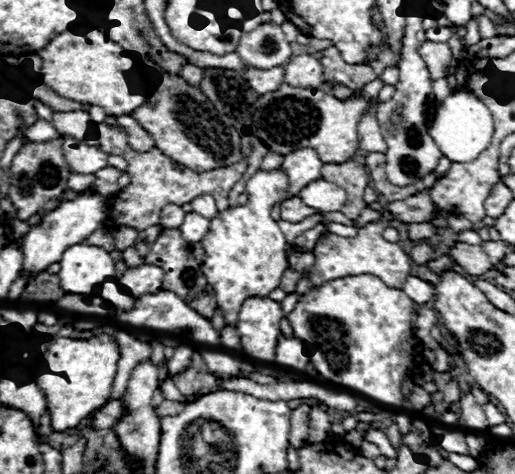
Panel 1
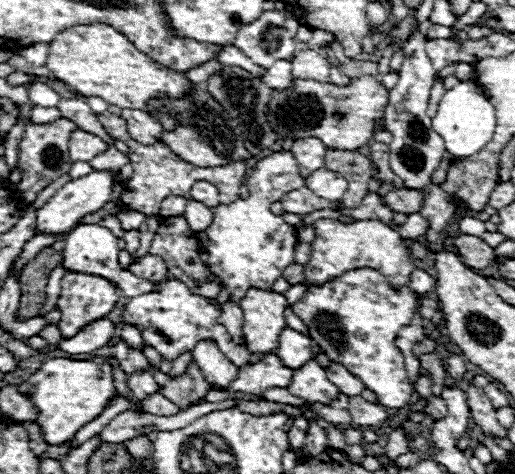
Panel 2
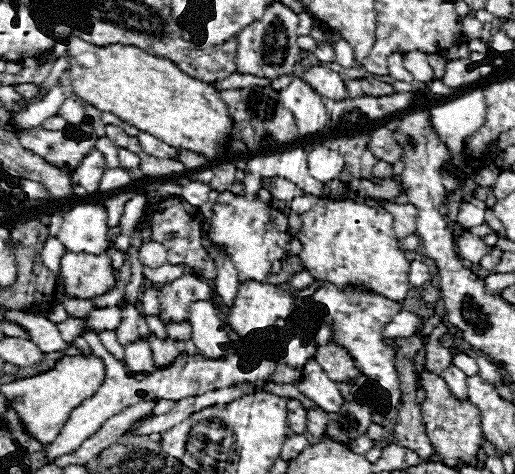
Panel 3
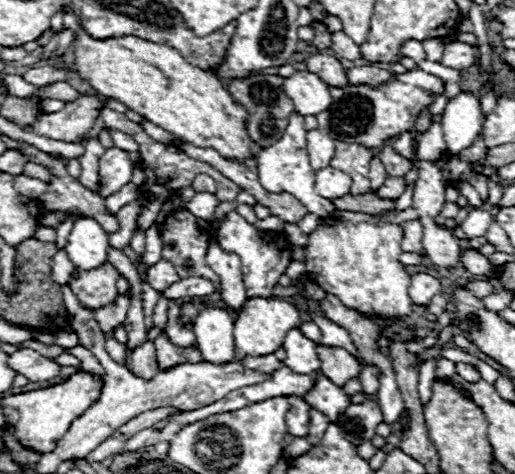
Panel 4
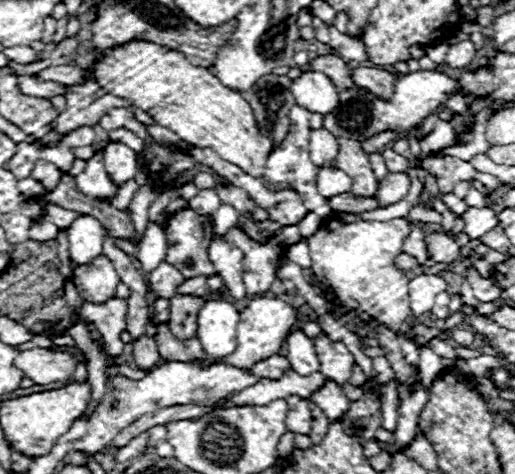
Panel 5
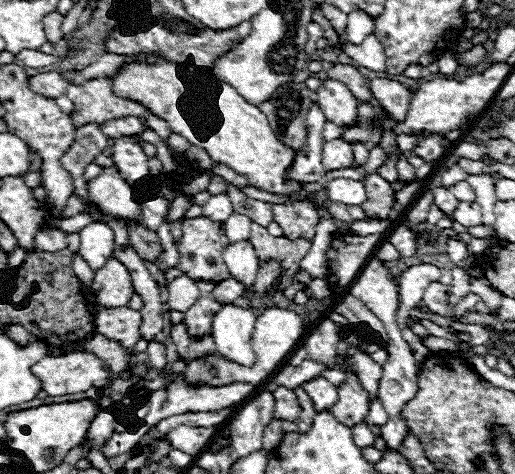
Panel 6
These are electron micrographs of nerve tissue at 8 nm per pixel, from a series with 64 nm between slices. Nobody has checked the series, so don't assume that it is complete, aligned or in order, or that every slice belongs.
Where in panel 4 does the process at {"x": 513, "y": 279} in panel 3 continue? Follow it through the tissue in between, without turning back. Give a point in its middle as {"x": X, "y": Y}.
{"x": 498, "y": 302}

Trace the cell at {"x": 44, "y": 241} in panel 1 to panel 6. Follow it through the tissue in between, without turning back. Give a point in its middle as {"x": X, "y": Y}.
{"x": 132, "y": 163}

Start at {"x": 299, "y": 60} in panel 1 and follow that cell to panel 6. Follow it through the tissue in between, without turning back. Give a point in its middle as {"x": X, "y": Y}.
{"x": 358, "y": 85}

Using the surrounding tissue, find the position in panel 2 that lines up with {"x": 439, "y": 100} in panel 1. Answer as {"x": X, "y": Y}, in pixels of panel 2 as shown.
{"x": 440, "y": 94}

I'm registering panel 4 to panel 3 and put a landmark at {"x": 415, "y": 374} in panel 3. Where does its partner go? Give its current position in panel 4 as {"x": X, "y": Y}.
{"x": 418, "y": 383}

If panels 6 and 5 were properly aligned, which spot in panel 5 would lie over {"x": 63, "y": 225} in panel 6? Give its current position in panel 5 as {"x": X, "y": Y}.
{"x": 53, "y": 217}

